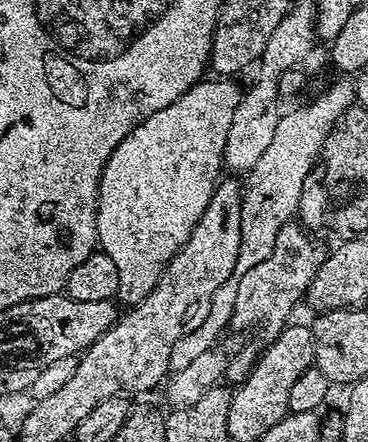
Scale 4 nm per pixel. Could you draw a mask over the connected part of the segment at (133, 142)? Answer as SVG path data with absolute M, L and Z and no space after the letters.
M230 77L210 78L214 79L208 80L209 78L207 78L205 81L199 81L192 89L188 89L188 93L176 97L176 101L172 101L172 105L152 113L152 117L148 117L143 123L136 125L136 129L132 129L132 133L128 133L128 137L124 137L124 141L120 141L120 145L116 145L112 157L108 157L108 161L104 165L104 173L100 177L98 186L98 212L96 213L98 247L105 255L112 257L113 263L116 264L116 269L120 273L120 285L116 299L119 304L125 305L127 308L135 307L137 303L144 301L144 297L148 297L148 293L152 293L152 289L156 289L156 281L160 281L160 277L172 261L172 257L176 257L178 250L186 244L192 229L196 229L196 221L200 221L200 217L204 217L204 209L208 209L208 201L214 190L218 188L220 176L224 171L222 162L224 141L228 141L228 128L232 126L232 113L236 113L236 105L240 105L243 88L237 87L234 84L235 80Z

